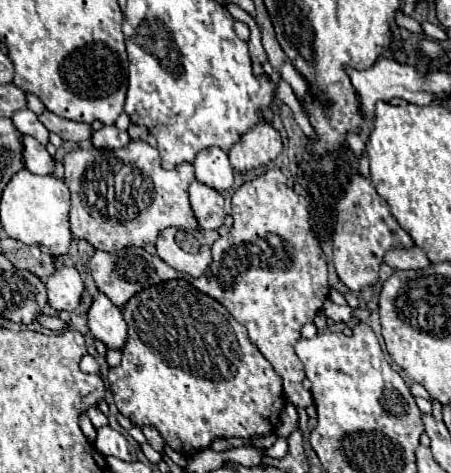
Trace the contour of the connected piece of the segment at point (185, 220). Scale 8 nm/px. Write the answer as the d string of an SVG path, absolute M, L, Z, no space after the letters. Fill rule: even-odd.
M129 142L121 150L77 148L65 156L65 184L71 190L71 232L75 238L87 240L95 250L117 252L127 246L155 244L157 232L169 226L195 230L197 218L187 196L193 180L191 164L163 170L159 150L147 142ZM137 170L143 176L141 180L137 180ZM147 182L151 182L151 188L147 188ZM137 190L149 190L149 198L141 198L143 206L137 206Z

